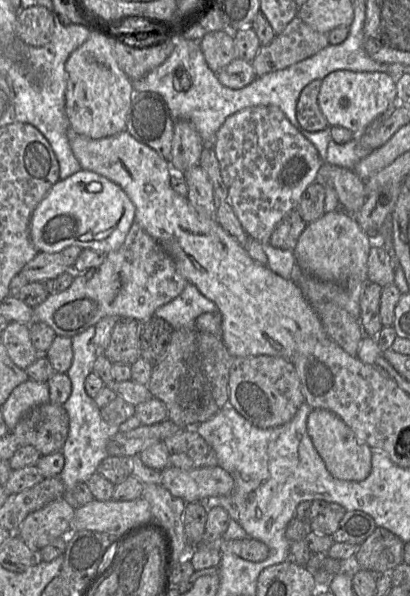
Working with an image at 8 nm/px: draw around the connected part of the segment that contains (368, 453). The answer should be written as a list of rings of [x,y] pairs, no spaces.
[[[316,408],[307,417],[307,432],[330,474],[344,481],[362,481],[372,469],[372,448],[360,441],[345,422],[333,412]]]

